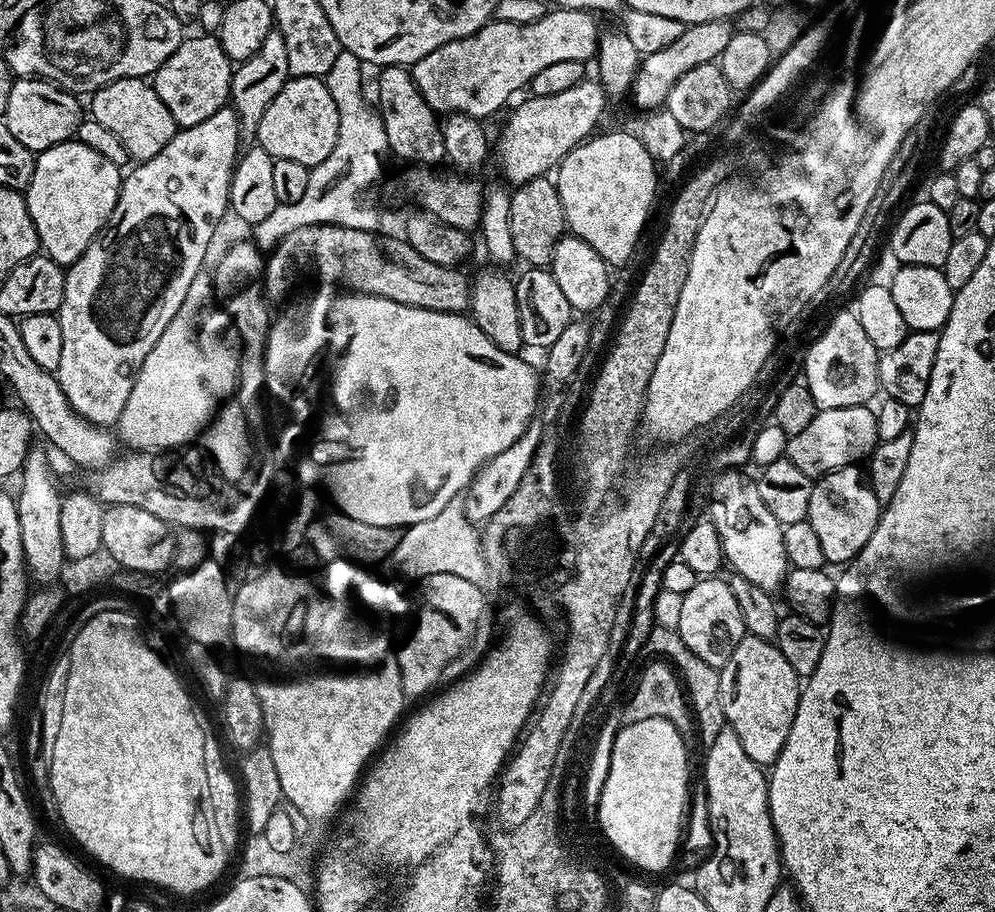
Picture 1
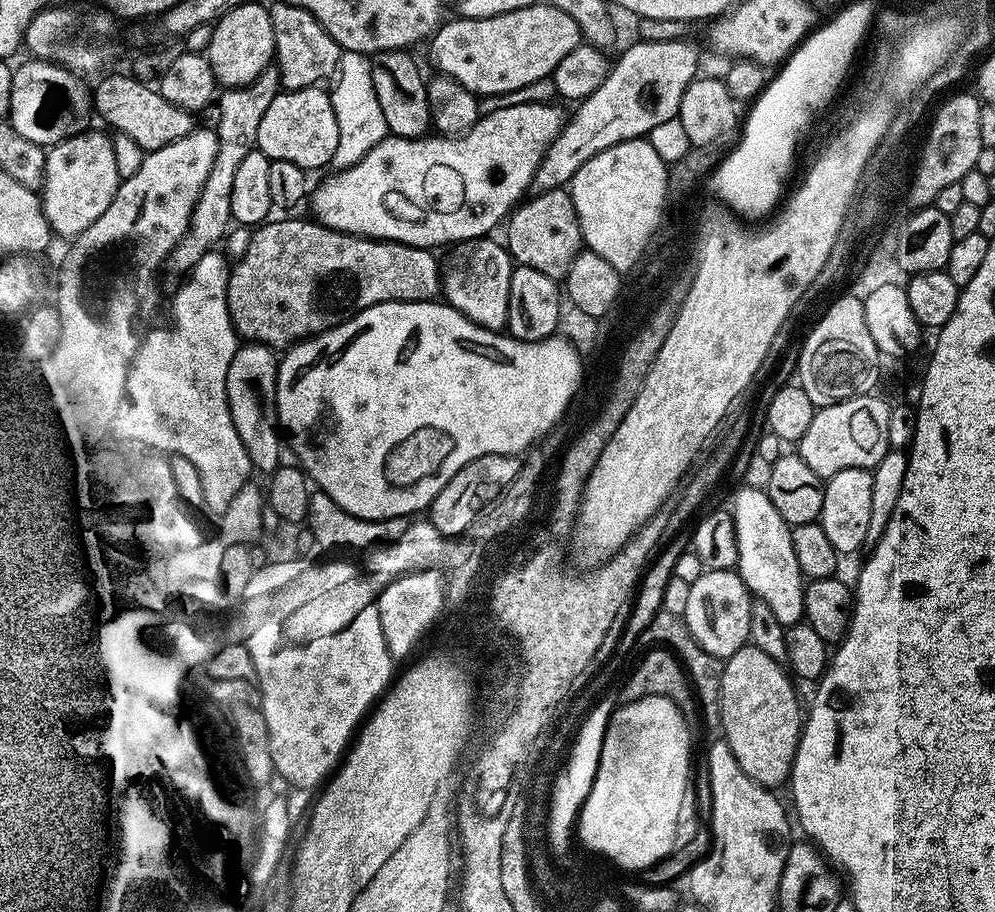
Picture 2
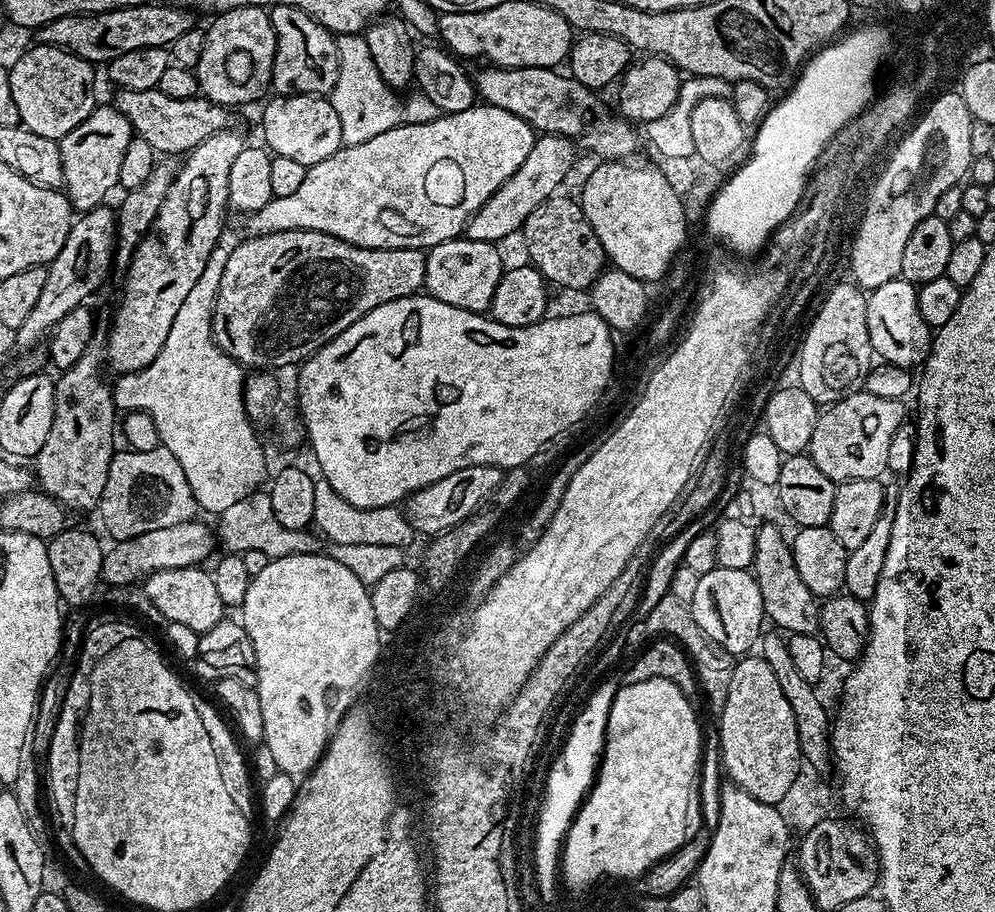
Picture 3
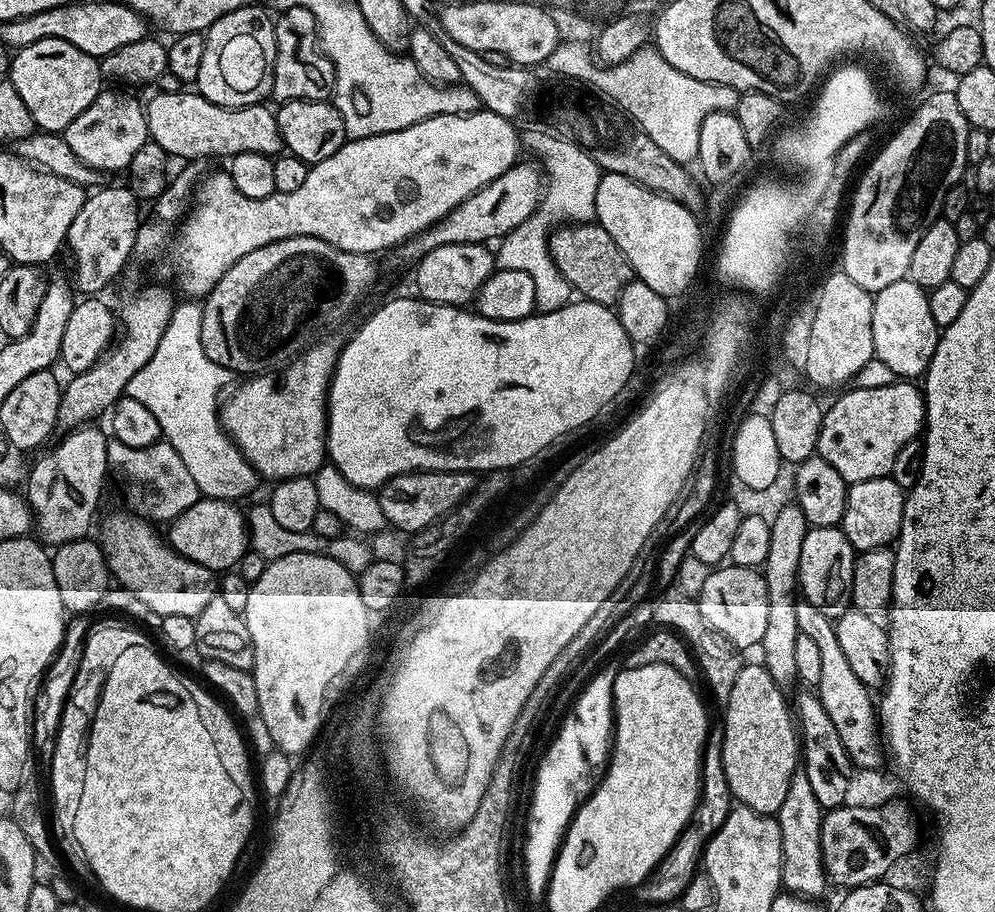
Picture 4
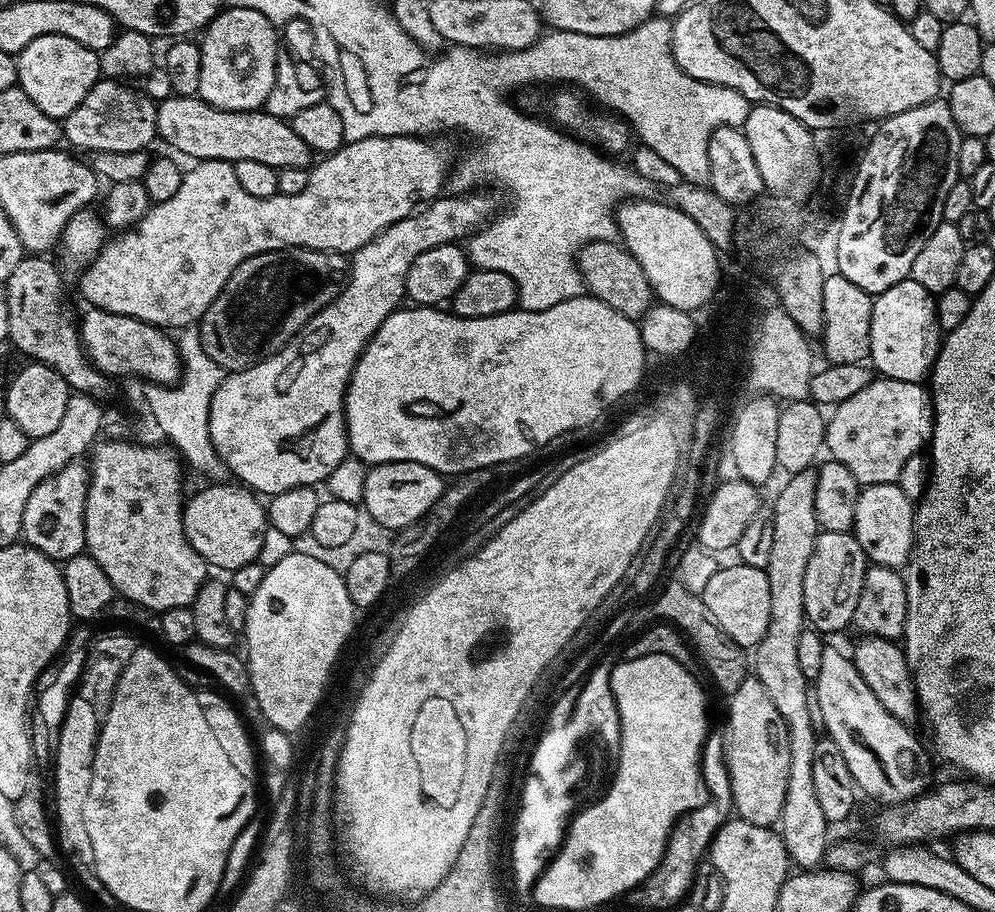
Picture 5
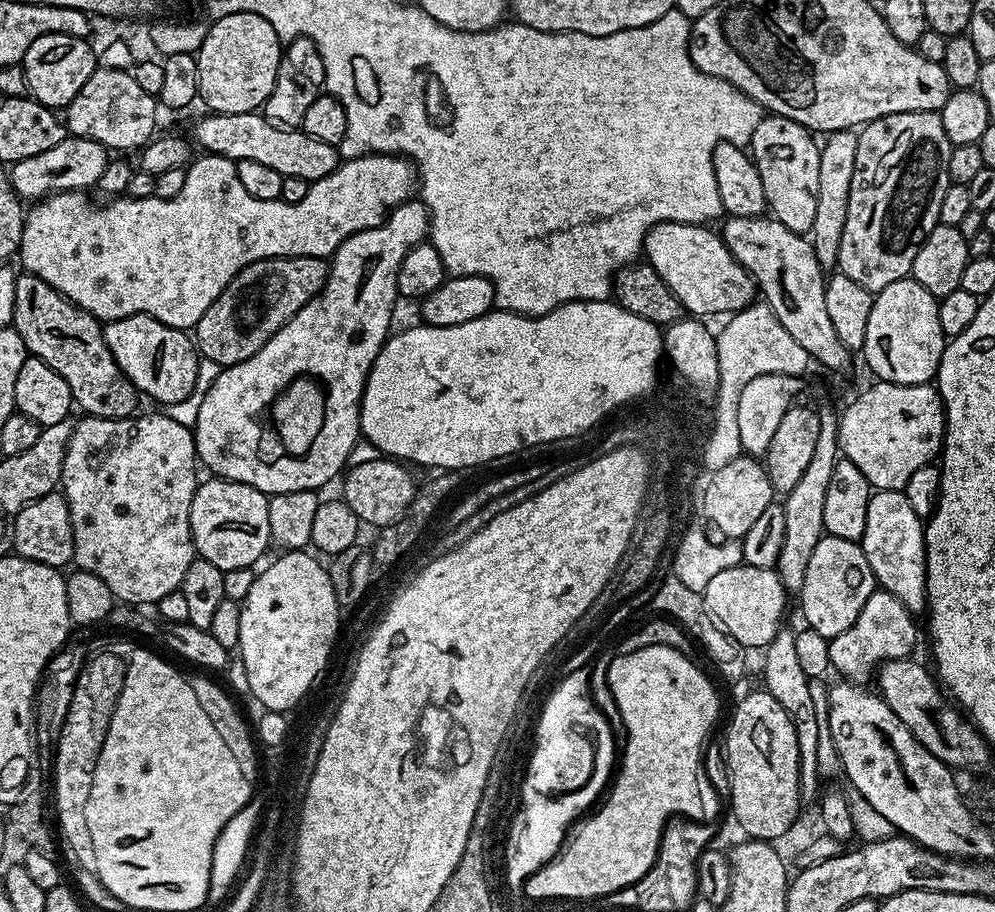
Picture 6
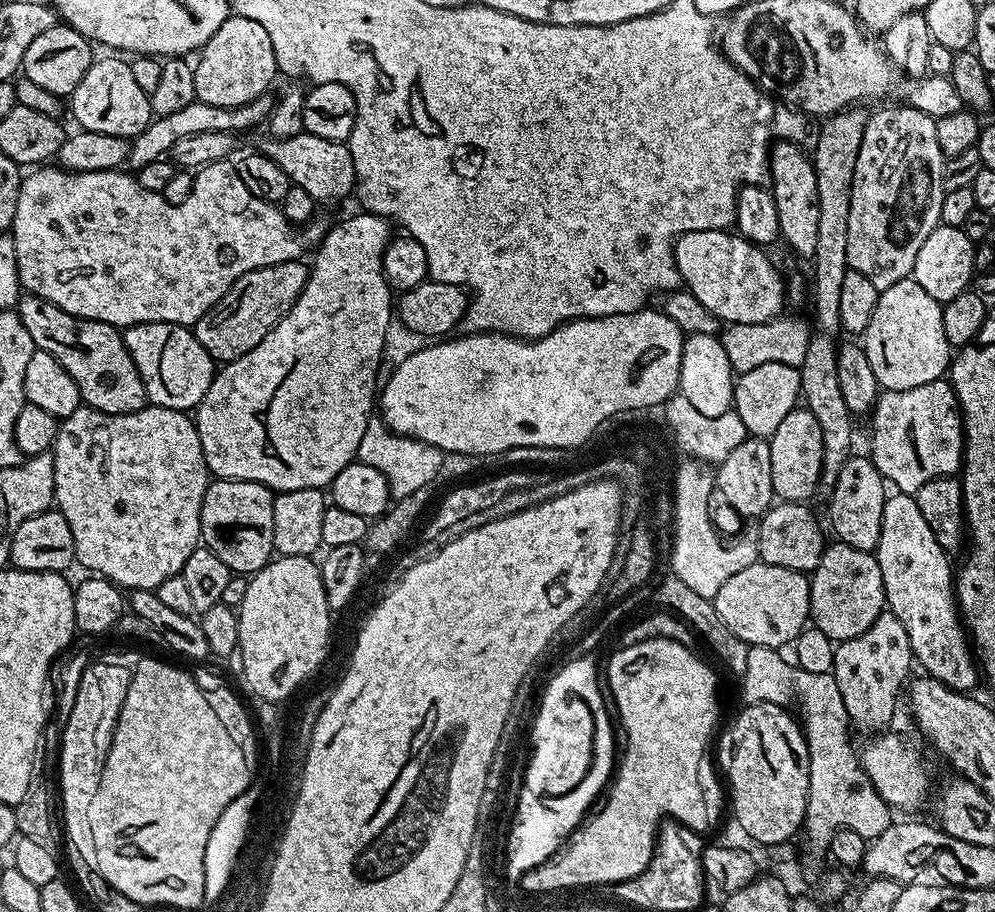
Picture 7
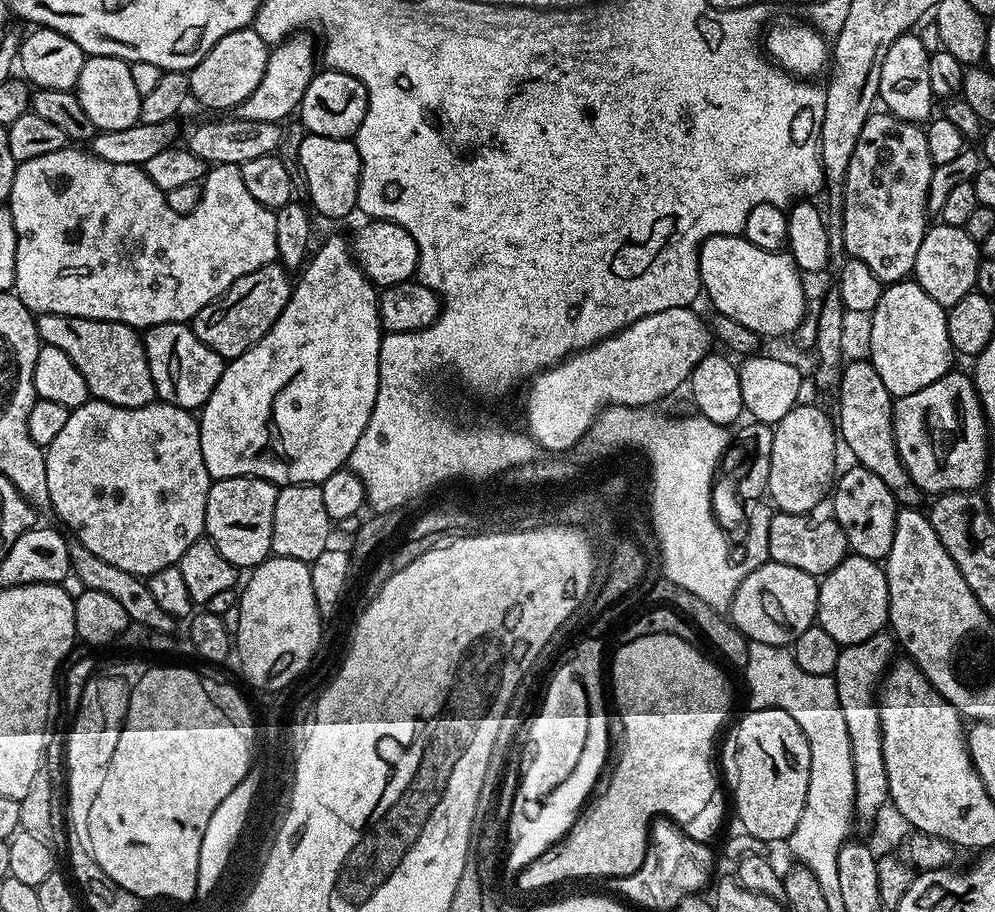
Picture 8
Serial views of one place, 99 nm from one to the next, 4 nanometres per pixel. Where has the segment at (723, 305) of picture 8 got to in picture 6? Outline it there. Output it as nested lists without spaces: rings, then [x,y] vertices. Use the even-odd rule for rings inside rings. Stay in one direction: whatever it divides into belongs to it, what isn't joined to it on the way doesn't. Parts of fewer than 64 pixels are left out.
[[[665,222],[653,226],[644,239],[643,255],[647,263],[660,275],[662,282],[670,286],[685,313],[696,318],[709,318],[708,316],[714,315],[715,312],[726,312],[725,314],[740,312],[752,304],[758,296],[756,282],[751,274],[732,257],[730,250],[724,245],[723,235],[716,233],[715,236],[710,229],[711,227],[703,224]]]

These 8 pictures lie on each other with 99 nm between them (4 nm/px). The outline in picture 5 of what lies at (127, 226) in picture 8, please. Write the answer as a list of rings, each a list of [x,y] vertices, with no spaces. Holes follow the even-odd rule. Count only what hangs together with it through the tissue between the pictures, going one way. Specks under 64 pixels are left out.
[[[371,136],[361,140],[347,141],[339,148],[337,152],[325,155],[320,165],[308,173],[308,185],[306,190],[300,191],[299,194],[290,194],[289,196],[275,195],[270,198],[254,198],[238,183],[238,174],[234,174],[234,163],[230,160],[201,160],[193,163],[192,169],[187,169],[182,178],[182,186],[178,186],[178,191],[171,198],[166,198],[166,202],[161,204],[152,204],[148,213],[144,215],[132,227],[126,228],[115,233],[116,236],[107,241],[104,247],[100,249],[88,265],[79,273],[80,292],[89,301],[87,302],[93,308],[101,308],[114,314],[122,314],[130,318],[138,318],[147,324],[154,324],[158,328],[165,330],[183,330],[189,326],[195,325],[204,317],[206,310],[210,310],[210,302],[218,298],[222,286],[246,262],[246,258],[254,258],[258,254],[267,252],[277,252],[283,248],[313,248],[323,252],[342,252],[351,254],[357,252],[366,242],[370,242],[382,230],[394,226],[402,218],[406,218],[410,213],[417,211],[421,206],[437,199],[445,191],[446,181],[450,176],[450,160],[448,164],[448,152],[440,144],[431,144],[431,139],[421,138],[418,136]]]

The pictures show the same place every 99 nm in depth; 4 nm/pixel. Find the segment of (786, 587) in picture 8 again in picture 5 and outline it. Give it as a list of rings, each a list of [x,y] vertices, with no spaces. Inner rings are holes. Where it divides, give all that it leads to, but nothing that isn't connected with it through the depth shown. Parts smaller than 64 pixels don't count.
[[[733,562],[729,568],[717,567],[702,593],[708,613],[718,627],[745,650],[755,649],[756,643],[770,626],[770,582],[763,568]]]

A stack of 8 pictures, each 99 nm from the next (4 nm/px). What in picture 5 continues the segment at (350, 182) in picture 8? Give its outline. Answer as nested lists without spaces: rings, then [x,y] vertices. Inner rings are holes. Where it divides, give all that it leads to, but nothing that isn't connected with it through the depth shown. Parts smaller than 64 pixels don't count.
[[[173,95],[168,100],[159,101],[156,109],[156,130],[159,139],[165,140],[173,153],[181,152],[184,156],[193,156],[193,161],[201,160],[251,160],[253,162],[266,162],[266,166],[277,170],[282,168],[308,168],[313,163],[314,153],[312,149],[294,134],[291,123],[287,119],[271,116],[265,110],[254,112],[231,112],[215,108],[205,100],[196,96]]]

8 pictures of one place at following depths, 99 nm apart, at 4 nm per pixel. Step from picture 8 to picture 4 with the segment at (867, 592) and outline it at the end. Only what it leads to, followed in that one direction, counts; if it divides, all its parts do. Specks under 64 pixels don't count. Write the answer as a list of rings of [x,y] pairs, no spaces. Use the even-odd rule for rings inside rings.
[[[809,527],[802,542],[800,559],[799,591],[810,606],[822,610],[829,618],[841,616],[852,607],[852,583],[857,551],[853,548],[841,528]]]

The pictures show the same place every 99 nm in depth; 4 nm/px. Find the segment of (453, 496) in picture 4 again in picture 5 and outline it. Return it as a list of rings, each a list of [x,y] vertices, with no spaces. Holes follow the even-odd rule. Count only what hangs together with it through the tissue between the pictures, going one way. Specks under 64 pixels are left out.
[[[386,462],[373,464],[365,471],[358,496],[363,511],[368,512],[370,517],[391,530],[399,530],[422,519],[430,506],[442,498],[445,487],[445,477],[430,466],[422,466],[422,462]]]

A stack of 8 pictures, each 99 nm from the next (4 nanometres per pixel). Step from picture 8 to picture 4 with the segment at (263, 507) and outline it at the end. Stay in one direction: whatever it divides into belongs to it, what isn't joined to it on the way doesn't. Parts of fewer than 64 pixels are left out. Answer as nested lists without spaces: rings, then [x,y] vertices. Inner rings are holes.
[[[201,498],[167,525],[166,539],[175,552],[206,566],[214,574],[235,569],[250,548],[248,521],[245,513],[236,508],[239,507],[230,500]]]

